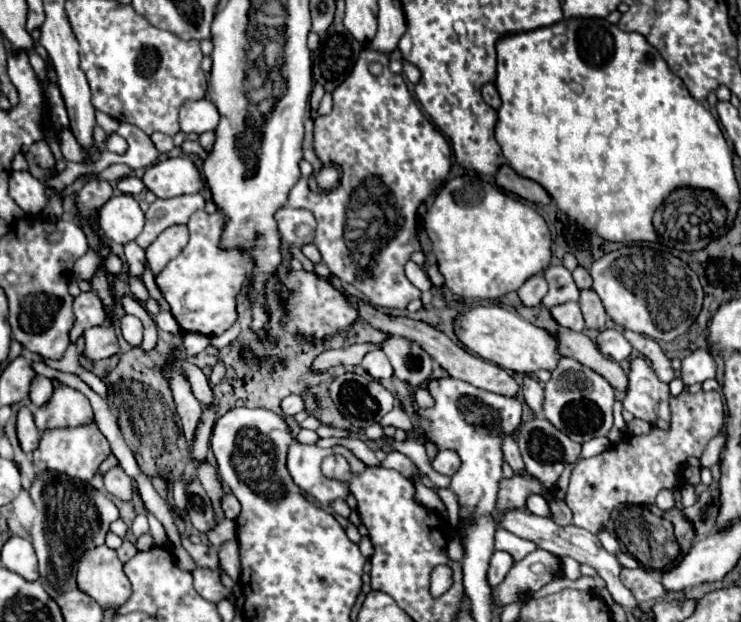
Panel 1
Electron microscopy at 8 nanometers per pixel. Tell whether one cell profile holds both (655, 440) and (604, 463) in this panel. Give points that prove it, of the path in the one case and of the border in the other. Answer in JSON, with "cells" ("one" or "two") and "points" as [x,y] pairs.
{"cells":"one","points":[[629,456]]}

